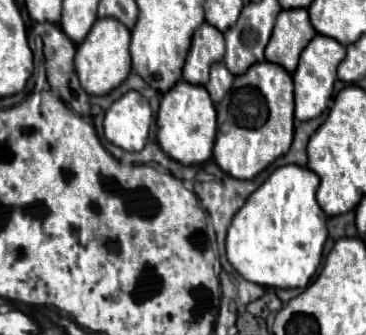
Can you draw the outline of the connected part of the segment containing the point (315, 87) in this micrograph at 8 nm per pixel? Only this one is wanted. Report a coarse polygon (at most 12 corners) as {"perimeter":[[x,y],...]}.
{"perimeter":[[317,34],[295,80],[295,118],[329,104],[345,46]]}

